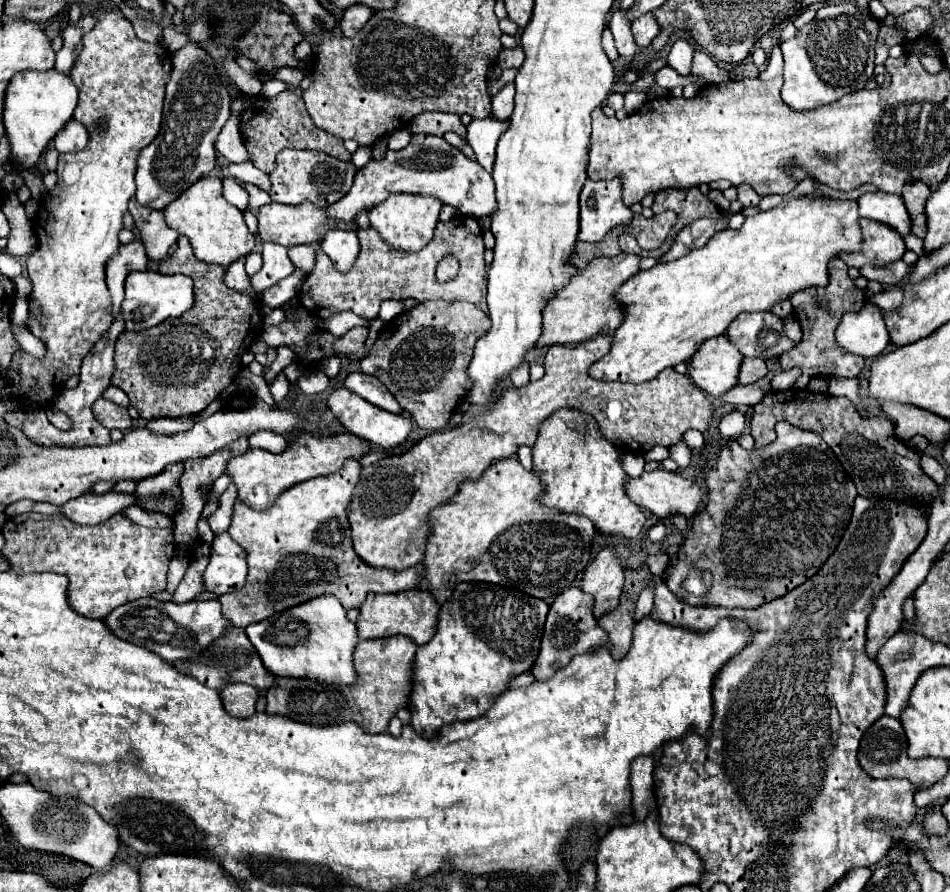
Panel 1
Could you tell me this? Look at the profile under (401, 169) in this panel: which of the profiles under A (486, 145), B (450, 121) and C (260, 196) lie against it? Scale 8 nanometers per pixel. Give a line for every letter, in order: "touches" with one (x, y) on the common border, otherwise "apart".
A: touches (482, 167)
B: touches (428, 134)
C: apart

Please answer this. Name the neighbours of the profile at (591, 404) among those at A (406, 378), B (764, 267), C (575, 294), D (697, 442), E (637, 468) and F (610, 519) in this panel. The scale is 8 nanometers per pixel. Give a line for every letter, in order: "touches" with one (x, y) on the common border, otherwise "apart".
A: touches (437, 431)
B: touches (617, 380)
C: touches (581, 341)
D: touches (693, 429)
E: touches (633, 453)
F: touches (587, 413)

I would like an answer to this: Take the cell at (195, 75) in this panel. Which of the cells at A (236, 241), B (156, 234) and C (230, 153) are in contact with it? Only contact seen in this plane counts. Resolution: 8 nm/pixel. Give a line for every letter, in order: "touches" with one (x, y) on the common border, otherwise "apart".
A: touches (187, 188)
B: touches (147, 205)
C: touches (218, 135)

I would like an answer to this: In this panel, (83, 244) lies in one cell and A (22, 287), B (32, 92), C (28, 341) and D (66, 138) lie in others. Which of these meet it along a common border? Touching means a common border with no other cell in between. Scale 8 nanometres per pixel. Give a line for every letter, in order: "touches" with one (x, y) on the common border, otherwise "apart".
A: touches (31, 286)
B: touches (78, 94)
C: touches (41, 341)
D: touches (87, 138)

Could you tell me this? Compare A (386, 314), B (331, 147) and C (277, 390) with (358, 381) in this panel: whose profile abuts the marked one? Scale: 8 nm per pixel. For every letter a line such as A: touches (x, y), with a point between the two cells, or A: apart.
A: apart
B: apart
C: apart

